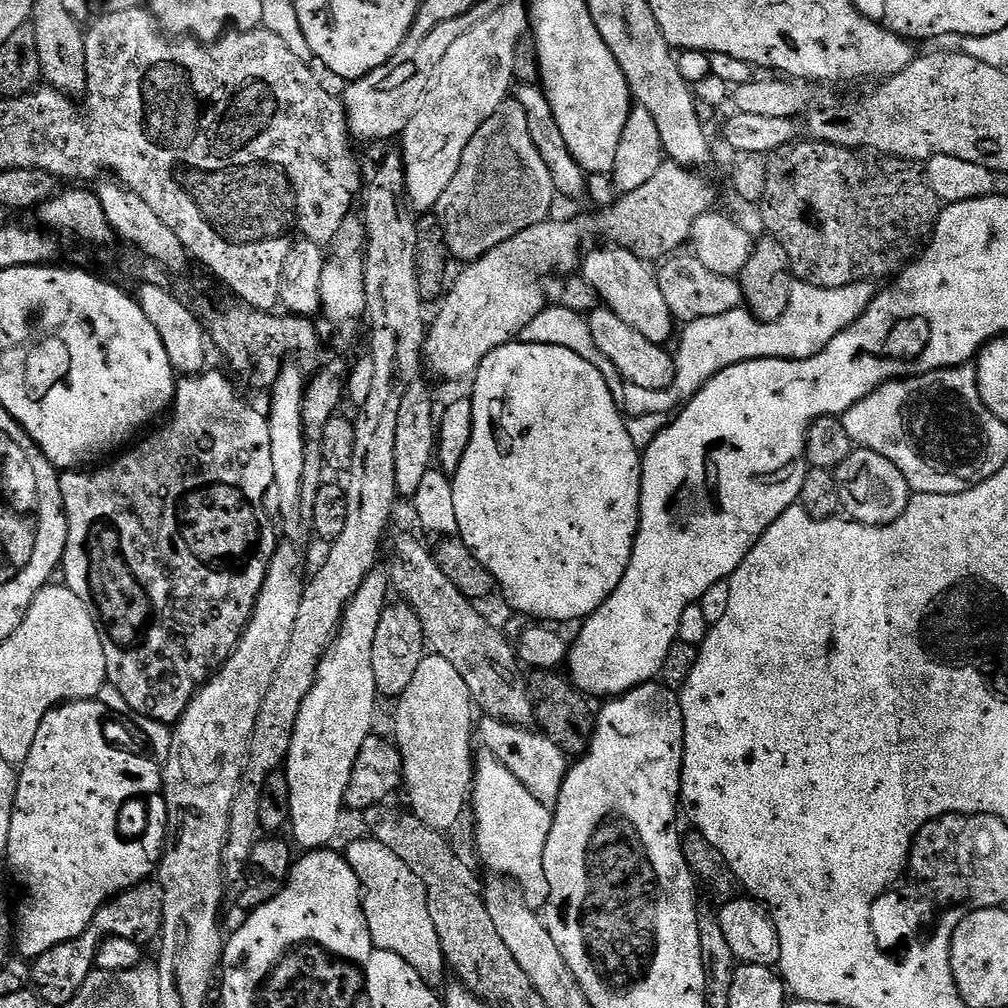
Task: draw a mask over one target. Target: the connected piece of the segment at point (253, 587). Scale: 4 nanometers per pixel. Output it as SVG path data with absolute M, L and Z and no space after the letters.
M205 370L197 376L177 379L176 399L170 405L168 424L162 425L157 432L149 431L147 433L149 436L141 444L133 443L127 450L112 458L117 460L109 459L104 462L109 464L101 463L96 466L101 468L60 472L60 489L68 527L66 550L62 561L63 583L71 592L78 594L82 602L86 602L98 626L98 634L102 638L102 654L106 654L108 683L114 686L114 690L122 693L122 698L126 698L126 702L130 702L136 716L154 718L169 726L175 725L176 721L182 718L186 706L196 695L196 691L228 661L230 654L238 646L250 622L254 606L258 602L262 582L266 582L268 567L273 554L276 553L278 543L276 528L272 525L275 524L273 517L268 516L263 508L263 495L266 494L274 478L268 417L261 409L259 412L258 409L251 408L236 393L235 386L222 373L212 371Z

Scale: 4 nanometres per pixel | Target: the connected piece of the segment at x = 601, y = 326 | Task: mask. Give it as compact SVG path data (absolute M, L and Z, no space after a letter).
M602 306L594 308L587 319L595 345L610 358L624 383L642 386L645 390L666 390L671 386L676 377L676 362L665 345L650 342L650 338L638 334L638 330L627 326L626 322Z

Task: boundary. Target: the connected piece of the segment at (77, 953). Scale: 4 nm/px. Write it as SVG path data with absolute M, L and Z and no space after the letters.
M158 882L136 884L127 892L112 897L94 914L88 923L88 929L78 938L65 944L54 946L54 950L46 950L46 954L35 957L31 965L32 981L35 991L45 1005L60 1004L67 1006L82 990L82 982L96 968L96 956L100 953L100 944L110 936L145 942L155 941L160 934L160 927L164 925L164 891Z

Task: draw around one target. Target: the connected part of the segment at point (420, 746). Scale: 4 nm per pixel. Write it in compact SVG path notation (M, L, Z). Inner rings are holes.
M425 654L418 662L418 671L410 681L410 686L398 698L396 708L396 736L394 743L400 750L404 767L403 787L408 787L408 804L412 815L426 826L447 833L460 820L464 808L469 807L474 783L474 705L470 690L453 666L435 654Z

